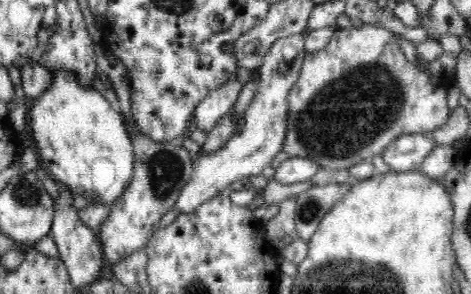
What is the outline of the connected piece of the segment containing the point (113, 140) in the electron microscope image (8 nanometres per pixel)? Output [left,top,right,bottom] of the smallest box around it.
[27,70,134,207]

